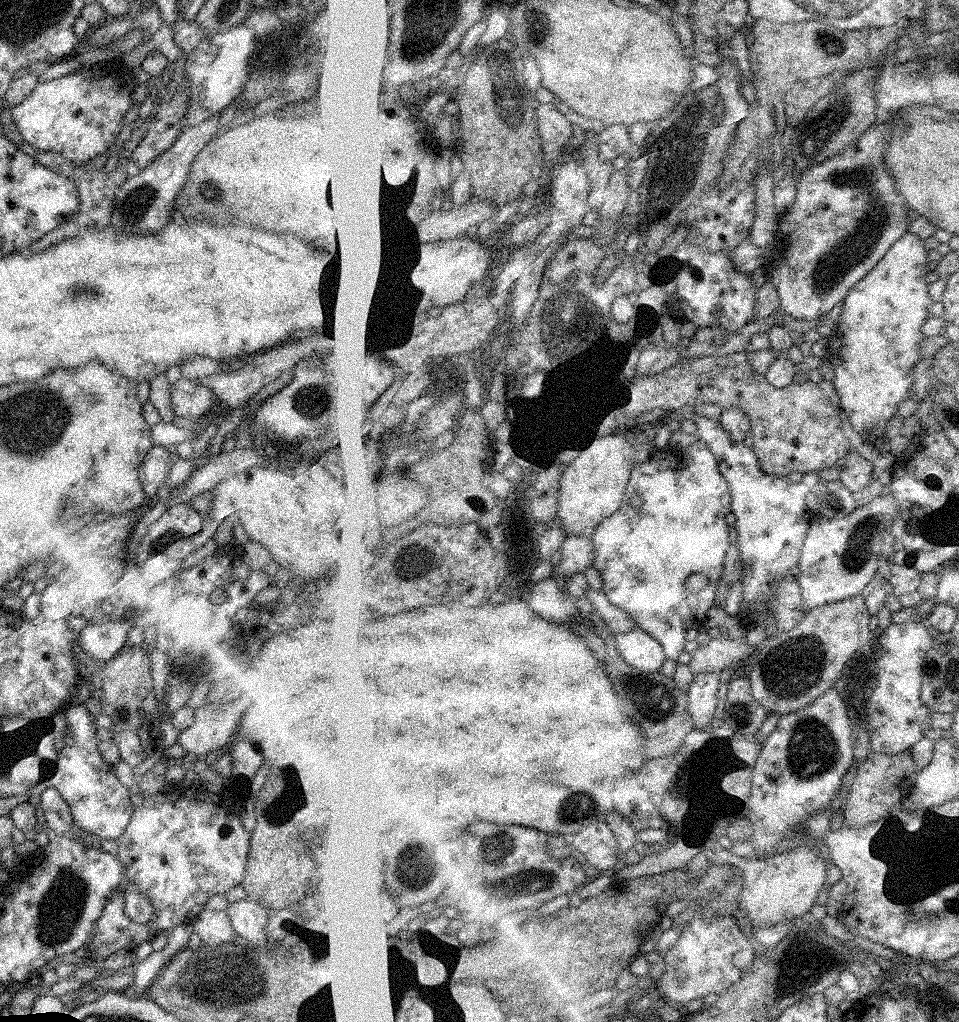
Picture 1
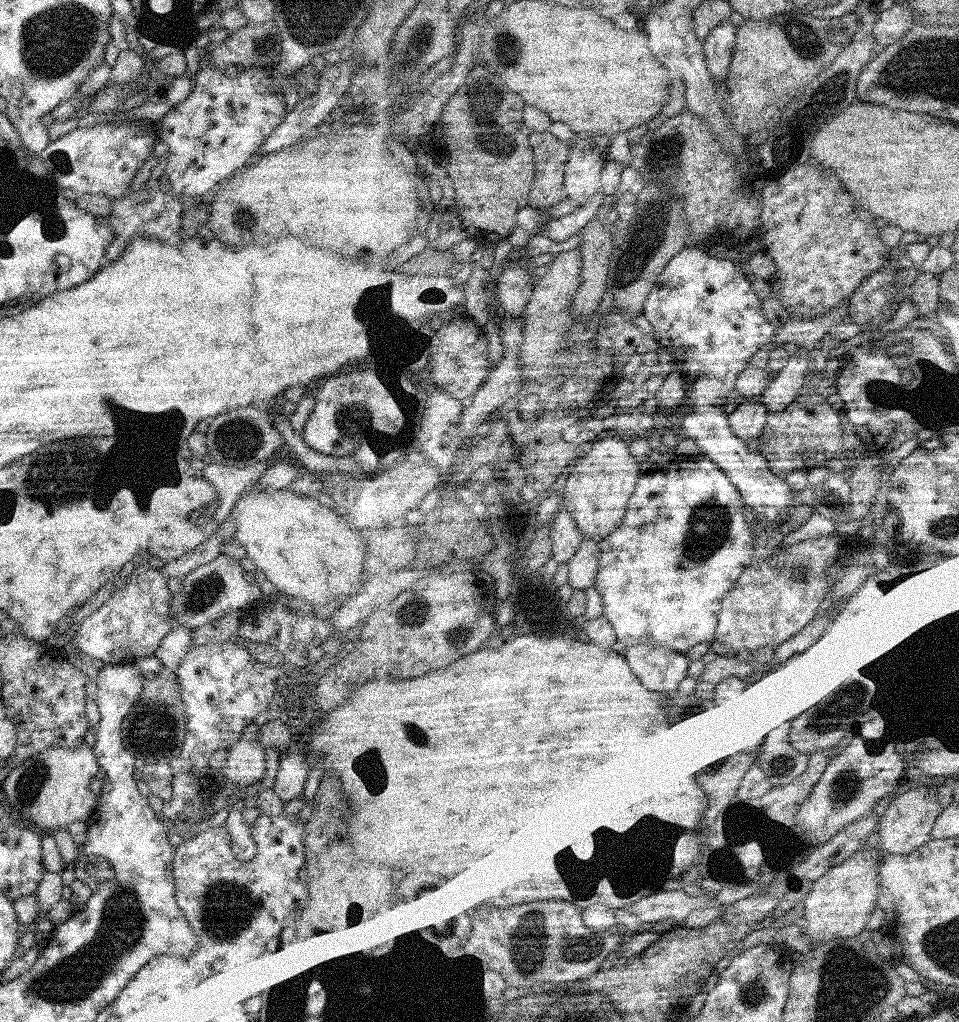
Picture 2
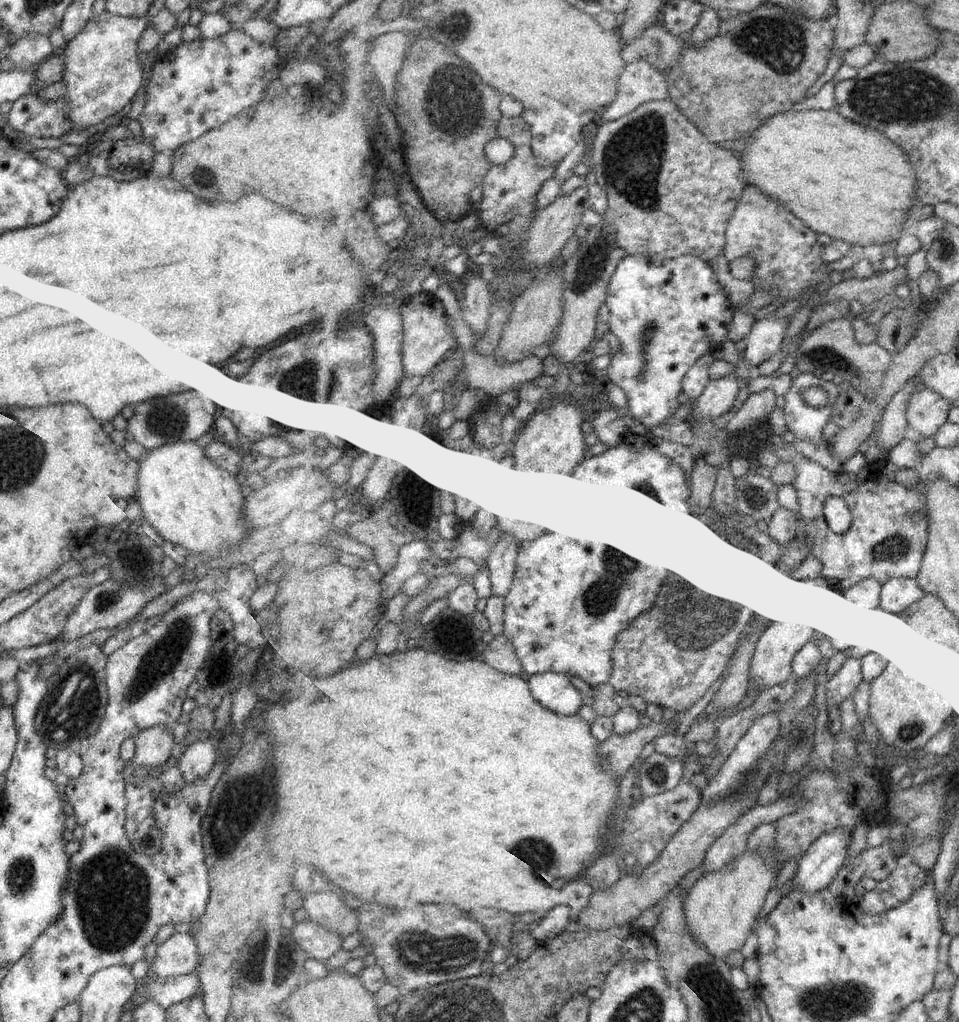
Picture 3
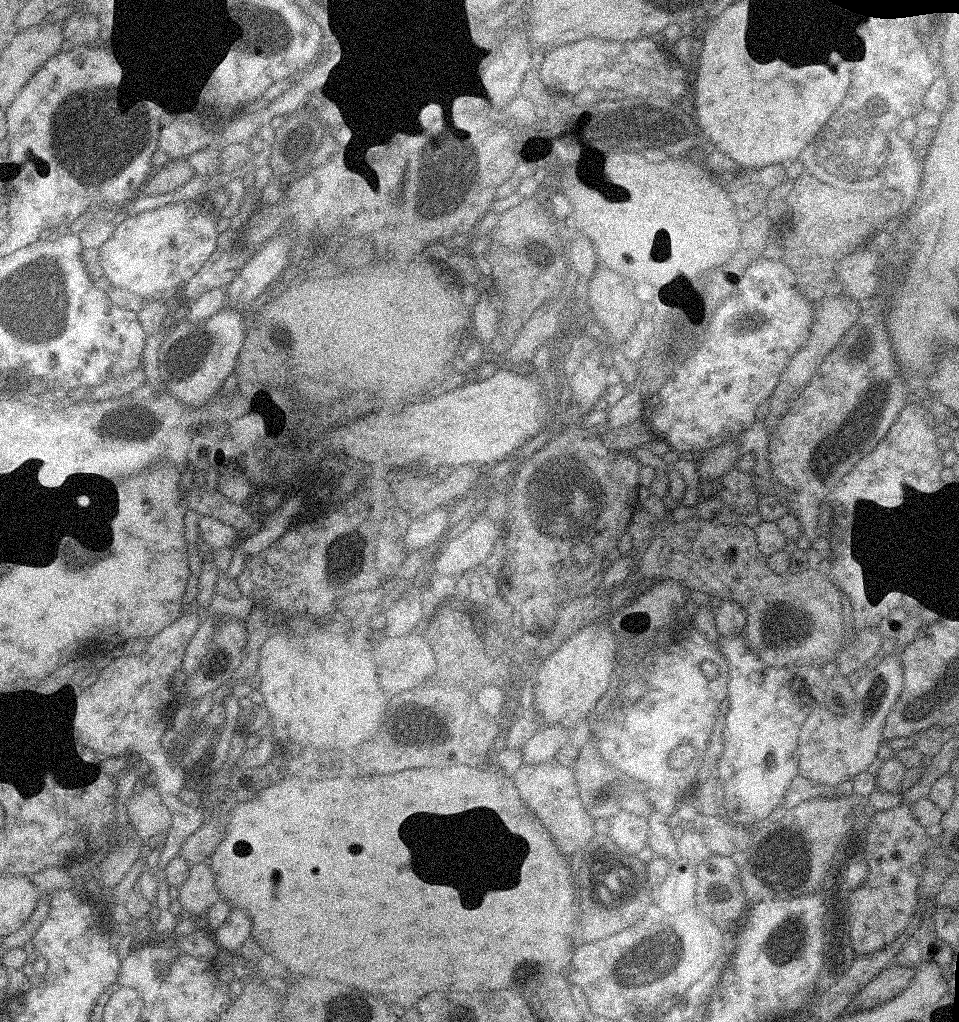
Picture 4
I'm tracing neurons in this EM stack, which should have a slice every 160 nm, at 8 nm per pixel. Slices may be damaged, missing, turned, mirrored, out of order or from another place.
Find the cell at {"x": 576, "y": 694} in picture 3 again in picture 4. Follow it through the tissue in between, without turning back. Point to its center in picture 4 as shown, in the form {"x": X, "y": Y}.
{"x": 631, "y": 833}

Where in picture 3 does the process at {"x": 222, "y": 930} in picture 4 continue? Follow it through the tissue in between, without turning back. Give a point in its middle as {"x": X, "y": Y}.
{"x": 199, "y": 758}

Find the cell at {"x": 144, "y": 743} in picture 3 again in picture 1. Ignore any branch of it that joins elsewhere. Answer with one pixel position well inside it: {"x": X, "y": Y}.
{"x": 213, "y": 724}

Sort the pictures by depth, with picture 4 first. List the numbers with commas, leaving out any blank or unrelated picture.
4, 1, 2, 3

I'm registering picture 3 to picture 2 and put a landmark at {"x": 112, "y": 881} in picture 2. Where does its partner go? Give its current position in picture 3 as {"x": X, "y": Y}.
{"x": 14, "y": 868}

